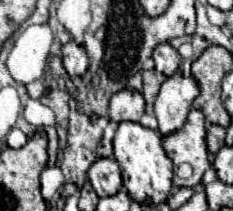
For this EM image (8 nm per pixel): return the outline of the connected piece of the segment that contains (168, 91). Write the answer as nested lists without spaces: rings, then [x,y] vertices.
[[[180,71],[162,83],[154,105],[158,131],[162,137],[178,131],[186,123],[186,115],[198,93],[200,91],[194,77],[184,77]]]

